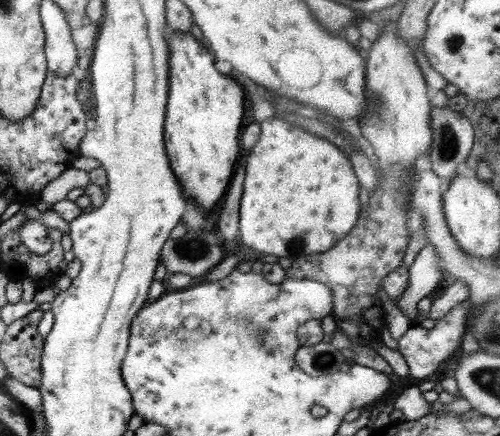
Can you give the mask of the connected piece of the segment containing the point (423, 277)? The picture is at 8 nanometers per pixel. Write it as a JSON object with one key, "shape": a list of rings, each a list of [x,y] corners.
{"shape":[[[426,242],[408,269],[409,283],[407,289],[396,302],[398,308],[410,320],[411,324],[416,323],[415,317],[418,314],[416,306],[420,299],[428,296],[432,290],[436,290],[436,286],[442,278],[444,270],[440,266],[440,260],[436,253],[434,245]]]}

